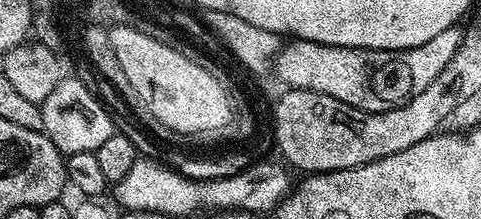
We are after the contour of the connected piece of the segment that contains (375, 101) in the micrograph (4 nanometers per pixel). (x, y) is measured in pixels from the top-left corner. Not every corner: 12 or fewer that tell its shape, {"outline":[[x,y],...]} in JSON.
{"outline":[[458,25],[399,51],[294,39],[290,89],[361,111],[396,109],[444,73]]}

